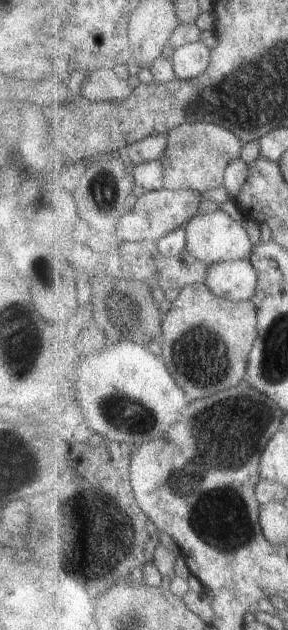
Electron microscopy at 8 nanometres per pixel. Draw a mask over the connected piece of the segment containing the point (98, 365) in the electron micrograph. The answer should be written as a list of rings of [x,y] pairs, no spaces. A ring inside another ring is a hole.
[[[117,342],[113,348],[105,348],[99,354],[83,358],[83,364],[77,364],[77,374],[79,378],[75,382],[75,390],[89,428],[93,433],[99,433],[104,439],[113,442],[135,444],[139,447],[145,442],[161,440],[177,424],[177,418],[187,404],[185,390],[171,376],[167,364],[159,356],[151,354],[147,346],[137,342]]]

